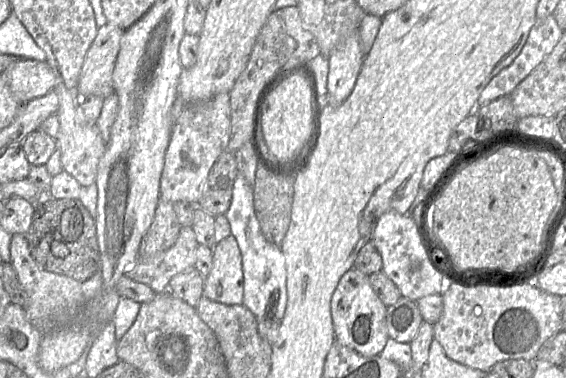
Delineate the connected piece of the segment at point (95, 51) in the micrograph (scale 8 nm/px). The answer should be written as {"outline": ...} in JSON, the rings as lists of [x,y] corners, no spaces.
{"outline":[[[106,23],[98,28],[80,71],[77,93],[81,98],[106,98],[114,93],[113,70],[124,30]]]}

